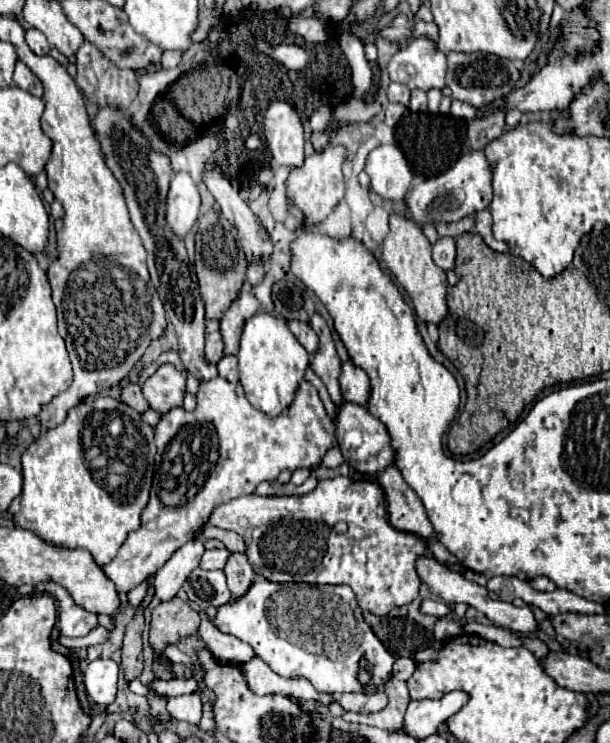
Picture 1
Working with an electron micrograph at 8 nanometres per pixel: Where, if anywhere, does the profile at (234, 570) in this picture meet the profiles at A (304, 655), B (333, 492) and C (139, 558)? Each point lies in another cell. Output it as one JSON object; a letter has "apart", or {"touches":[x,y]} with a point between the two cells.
{"A":{"touches":[247,591]},"B":{"touches":[250,564]},"C":"apart"}

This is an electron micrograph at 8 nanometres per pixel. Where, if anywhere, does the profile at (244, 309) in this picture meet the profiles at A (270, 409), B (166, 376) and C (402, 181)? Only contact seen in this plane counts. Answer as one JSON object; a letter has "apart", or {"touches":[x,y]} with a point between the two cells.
{"A":{"touches":[242,332]},"B":"apart","C":"apart"}

